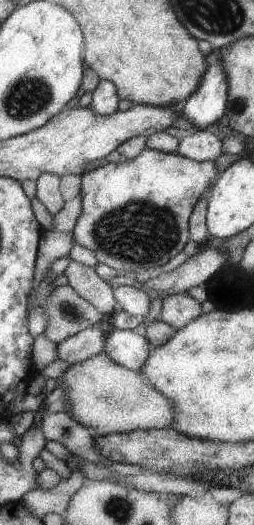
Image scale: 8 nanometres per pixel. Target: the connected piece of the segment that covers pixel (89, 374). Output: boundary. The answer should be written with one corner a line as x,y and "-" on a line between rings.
104,351
82,362
69,365
57,384
62,384
66,389
66,398
70,402
70,410
72,410
70,416
78,424
87,429
97,430
103,435
169,428
172,427
172,420
176,415
174,403
161,392
156,392
156,389
147,383
146,376
142,374
141,370
133,371
116,364
116,361
113,361

